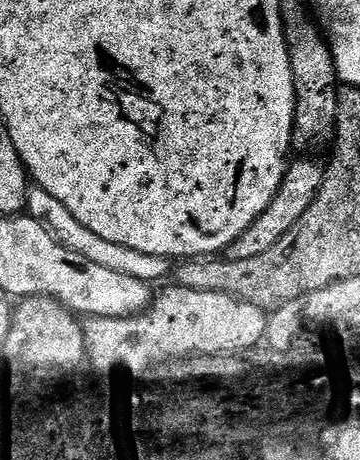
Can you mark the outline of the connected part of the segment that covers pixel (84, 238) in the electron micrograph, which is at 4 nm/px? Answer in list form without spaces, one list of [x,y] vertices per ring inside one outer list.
[[[31,188],[27,191],[27,208],[26,213],[35,218],[38,222],[47,228],[56,242],[60,242],[65,248],[85,256],[85,260],[93,260],[93,264],[101,264],[101,268],[110,268],[113,272],[121,272],[121,276],[133,276],[133,280],[141,280],[148,284],[156,284],[163,277],[170,275],[173,270],[172,259],[165,256],[149,256],[145,252],[137,252],[133,248],[125,248],[125,244],[113,244],[109,240],[101,240],[97,232],[89,232],[78,222],[57,200],[57,196],[49,196],[49,192],[38,188]]]

